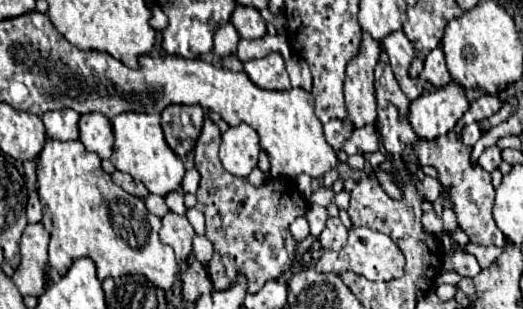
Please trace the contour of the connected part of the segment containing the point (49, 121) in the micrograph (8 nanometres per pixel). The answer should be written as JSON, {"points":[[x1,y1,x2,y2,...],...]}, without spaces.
{"points":[[73,109,63,111,49,111,43,115,43,125,49,139,57,141,69,141,79,139,79,115,73,113]]}

